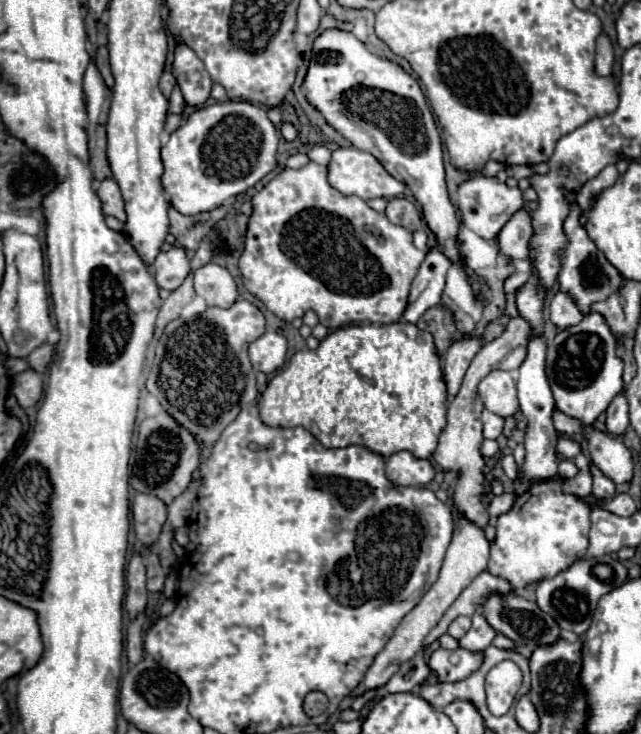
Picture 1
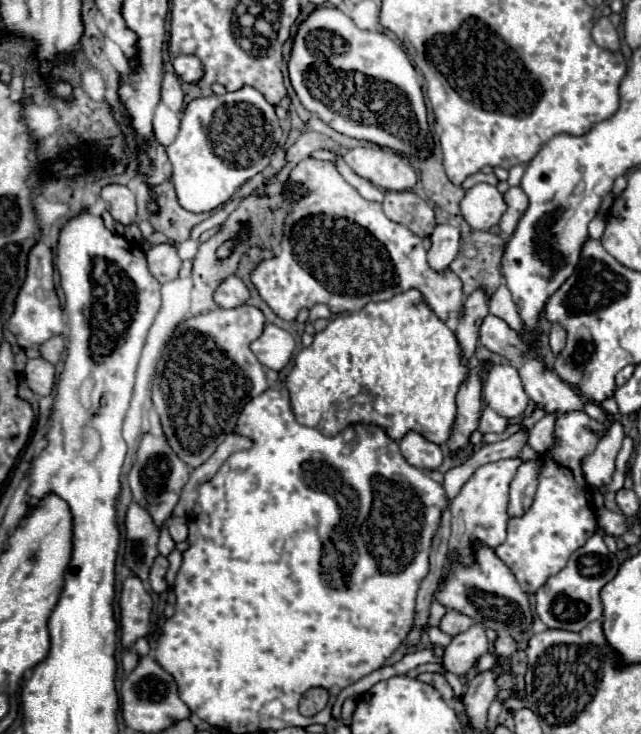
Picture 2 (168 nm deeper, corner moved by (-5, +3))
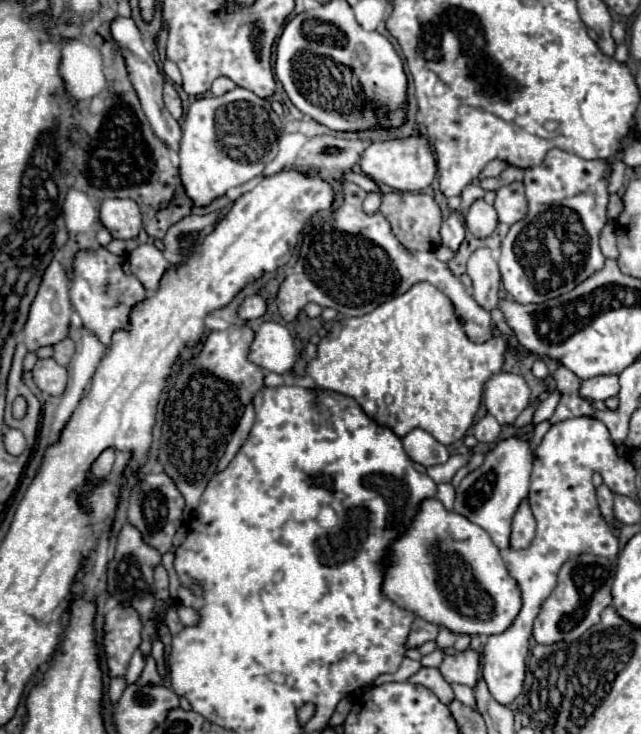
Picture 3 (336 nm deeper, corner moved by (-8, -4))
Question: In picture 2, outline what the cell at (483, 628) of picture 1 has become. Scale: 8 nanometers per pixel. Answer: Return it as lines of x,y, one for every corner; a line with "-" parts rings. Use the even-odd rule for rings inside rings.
471,626
467,632
461,632
451,640
441,660
447,672
465,676
477,664
479,656
483,656
487,650
489,650
489,640
485,636
485,628

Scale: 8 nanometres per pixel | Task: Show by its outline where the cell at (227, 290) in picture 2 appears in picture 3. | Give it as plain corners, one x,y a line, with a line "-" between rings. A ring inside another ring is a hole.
248,295
242,305
238,307
238,317
242,317
244,321
250,321
250,319
258,319
266,313
266,303
260,295

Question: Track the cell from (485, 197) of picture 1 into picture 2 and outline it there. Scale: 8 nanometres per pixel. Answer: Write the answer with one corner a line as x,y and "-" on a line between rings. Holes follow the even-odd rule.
475,184
461,200
463,218
473,230
489,230
497,226
503,208
507,208
503,196
491,184

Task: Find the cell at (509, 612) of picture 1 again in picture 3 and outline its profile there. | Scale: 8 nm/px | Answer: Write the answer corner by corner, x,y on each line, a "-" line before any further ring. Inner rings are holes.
438,499
424,501
410,529
394,541
384,577
384,595
414,615
464,635
498,635
506,631
510,623
514,623
518,611
522,609
518,583
514,583
514,577
508,573
490,535
466,517
446,511

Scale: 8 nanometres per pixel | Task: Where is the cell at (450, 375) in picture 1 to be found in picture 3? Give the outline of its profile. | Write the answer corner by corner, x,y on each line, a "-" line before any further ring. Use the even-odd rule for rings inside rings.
484,247
472,253
472,257
468,259
468,275
474,283
474,301
486,311
492,311
494,307
498,307
500,271
490,249

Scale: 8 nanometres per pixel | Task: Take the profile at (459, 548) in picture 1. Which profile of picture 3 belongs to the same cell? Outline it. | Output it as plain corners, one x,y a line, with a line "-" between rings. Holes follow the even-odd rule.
510,437
506,441
500,441
486,455
482,467
478,467
474,473
464,477
456,491
454,511
470,519
472,523
480,525
484,531
488,531
492,541
500,543
500,549
510,547
512,515
516,513
520,501
528,495
532,461
534,461
534,455
528,449
528,443
520,441
518,437

